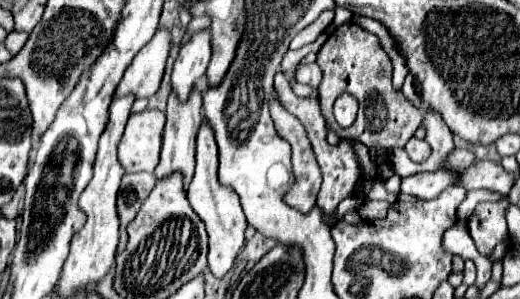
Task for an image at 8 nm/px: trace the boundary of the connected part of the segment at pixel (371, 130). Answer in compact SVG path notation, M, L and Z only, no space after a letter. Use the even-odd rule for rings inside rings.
M348 22L334 30L334 34L324 42L322 50L318 52L316 64L322 70L322 80L318 86L320 92L320 108L332 130L344 140L358 140L366 148L382 148L394 150L404 148L404 144L414 136L414 132L422 124L422 112L406 100L402 90L392 86L390 76L390 60L386 52L380 48L380 42L374 34L362 30L360 26ZM340 94L352 94L360 102L360 110L356 122L350 128L340 128L332 116L334 100Z

